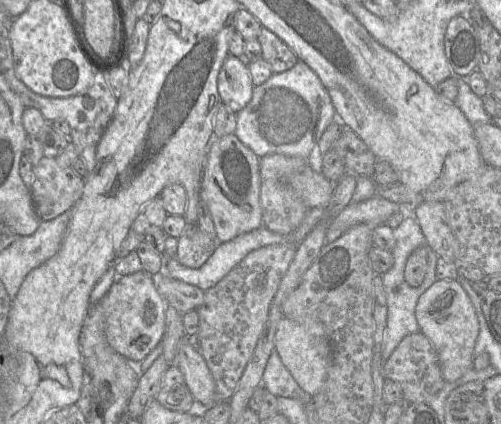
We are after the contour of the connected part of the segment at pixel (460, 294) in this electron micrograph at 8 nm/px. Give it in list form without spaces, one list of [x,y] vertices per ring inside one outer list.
[[[436,280],[418,299],[415,316],[420,331],[431,341],[445,382],[454,382],[472,368],[479,322],[474,306],[459,280]]]

